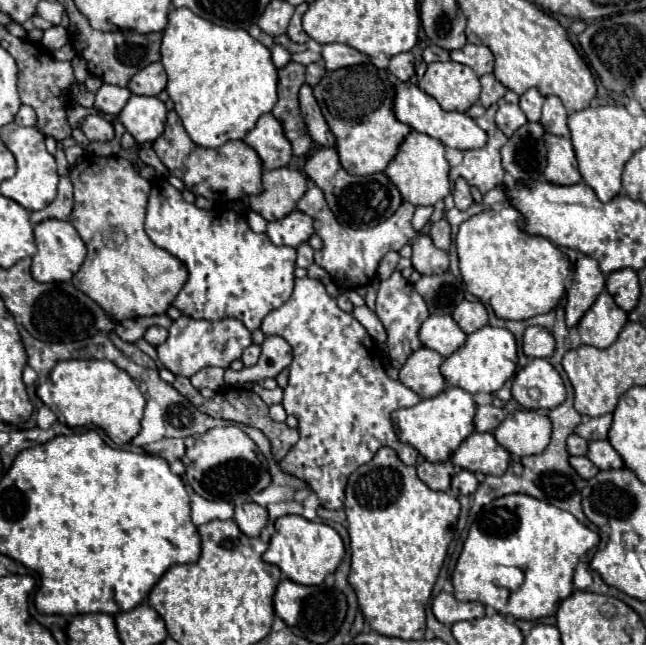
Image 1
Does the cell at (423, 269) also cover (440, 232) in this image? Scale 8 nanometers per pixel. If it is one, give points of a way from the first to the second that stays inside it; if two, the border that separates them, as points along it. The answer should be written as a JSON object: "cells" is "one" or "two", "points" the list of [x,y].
{"cells":"two","points":[[425,231],[432,238],[434,245],[436,245],[438,249],[447,252]]}

